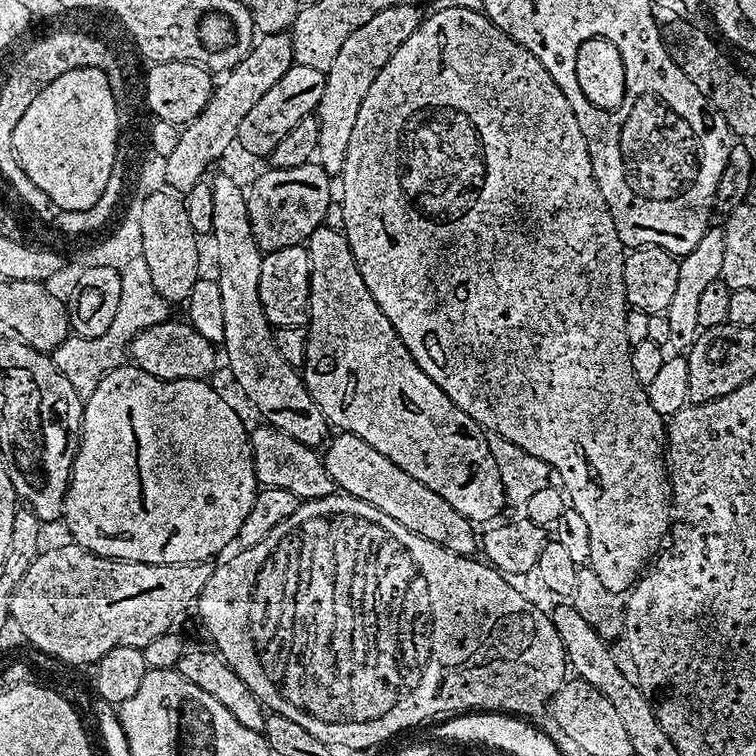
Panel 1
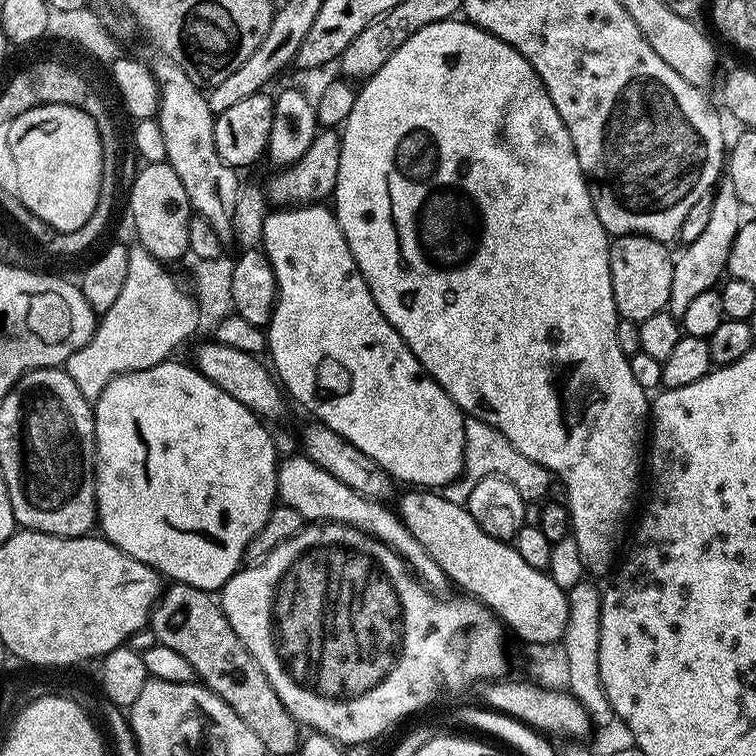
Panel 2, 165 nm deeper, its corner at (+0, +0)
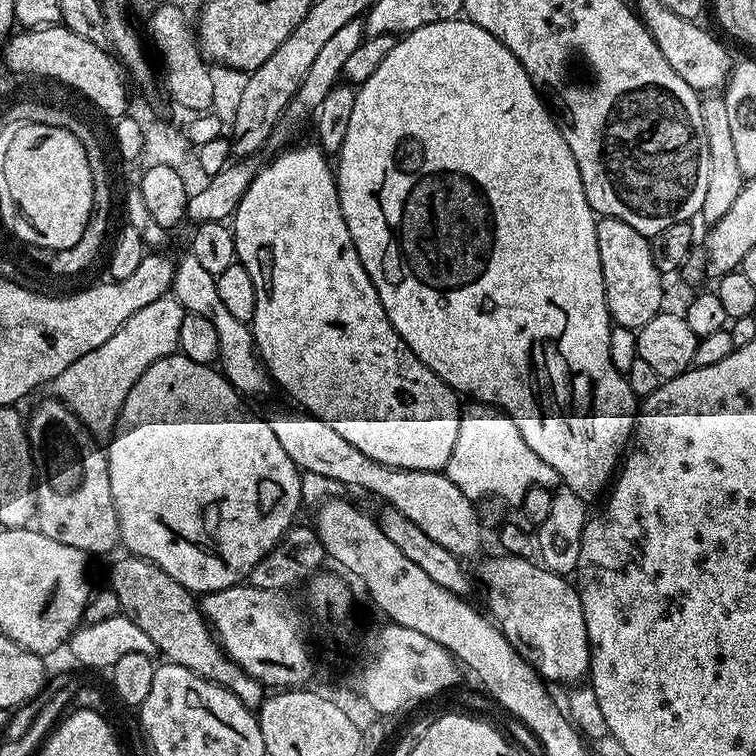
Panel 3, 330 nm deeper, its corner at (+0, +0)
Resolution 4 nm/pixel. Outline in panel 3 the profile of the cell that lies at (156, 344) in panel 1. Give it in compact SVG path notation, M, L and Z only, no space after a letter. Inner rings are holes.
M299 414L300 416L271 417L270 423L282 450L301 472L322 474L342 482L345 486L357 484L364 492L373 492L387 507L402 513L410 522L420 527L423 534L444 546L459 558L472 556L480 548L480 516L476 513L477 505L443 471L427 472L426 470L406 470L391 468L350 446L338 430L326 426L317 416Z

